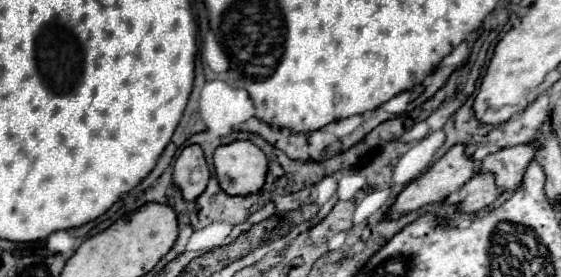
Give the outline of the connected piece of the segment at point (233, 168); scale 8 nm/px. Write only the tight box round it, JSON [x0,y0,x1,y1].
[214,141,268,195]

